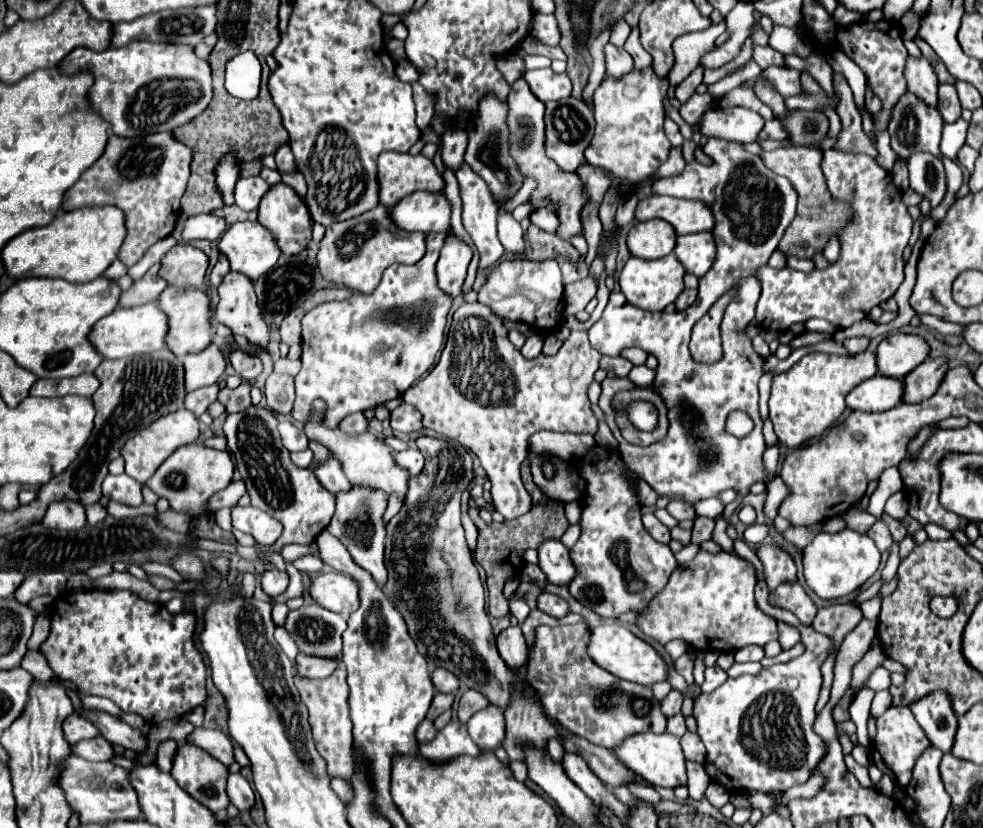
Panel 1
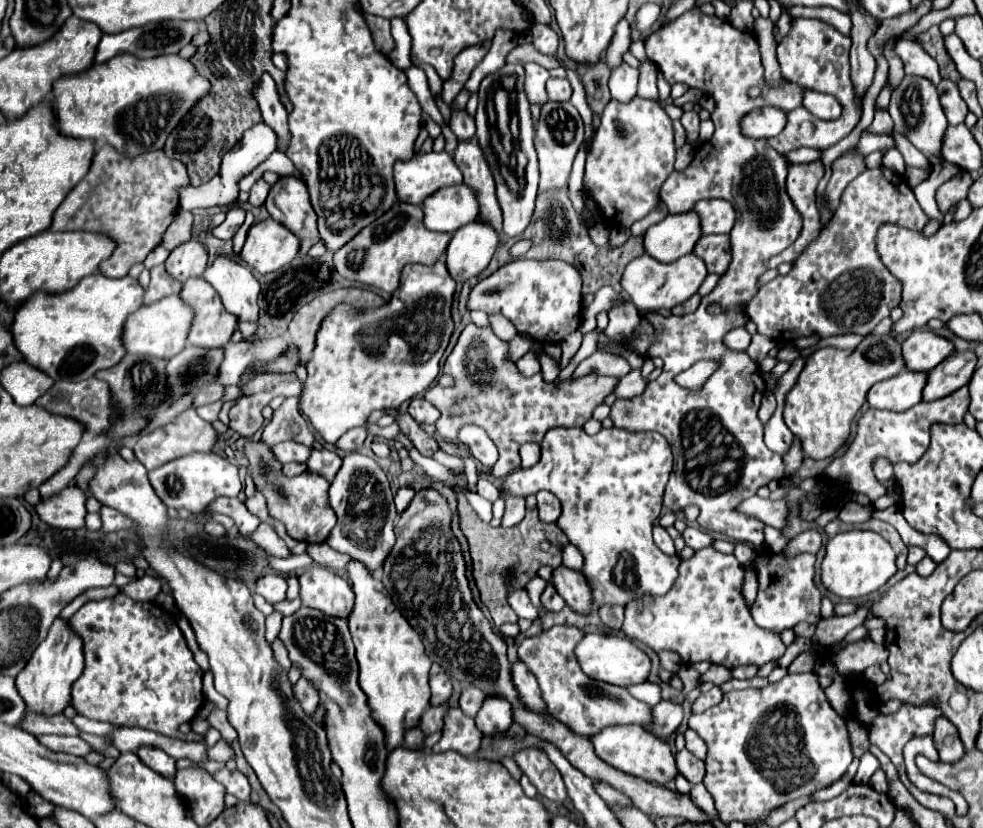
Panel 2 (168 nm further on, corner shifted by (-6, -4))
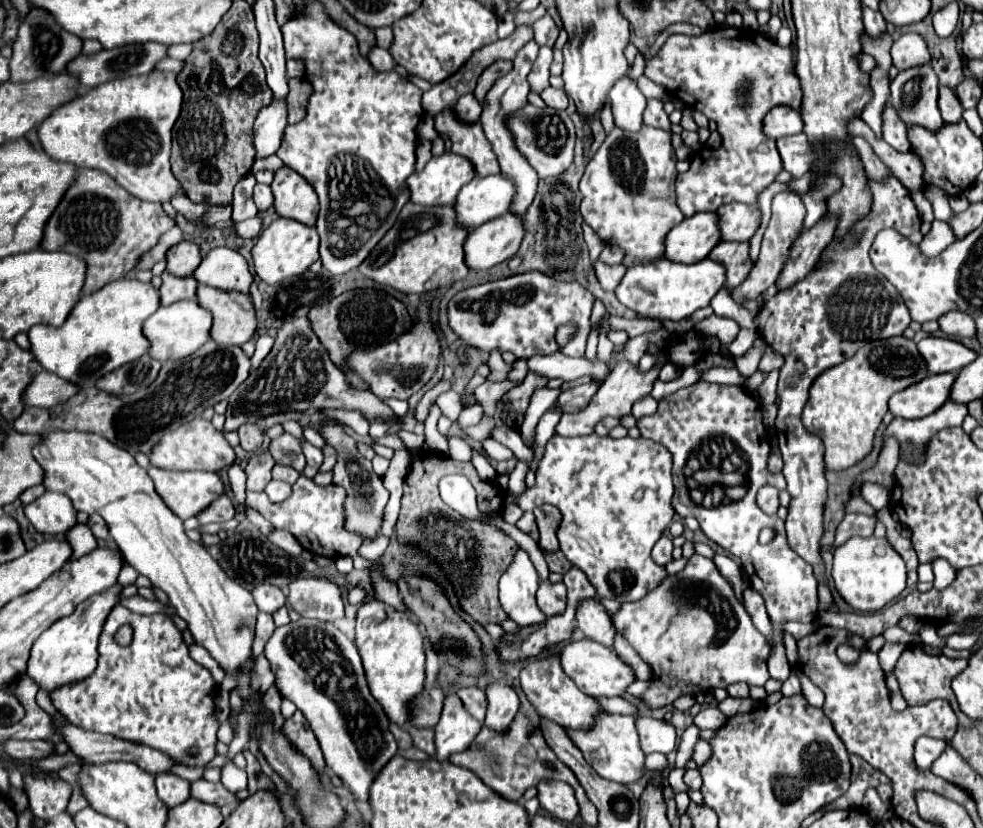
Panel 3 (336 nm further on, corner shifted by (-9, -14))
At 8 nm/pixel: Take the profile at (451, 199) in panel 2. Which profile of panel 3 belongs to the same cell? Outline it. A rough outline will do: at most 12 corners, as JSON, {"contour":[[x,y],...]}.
{"contour":[[503,174],[463,186],[457,222],[467,230],[505,214],[517,190]]}

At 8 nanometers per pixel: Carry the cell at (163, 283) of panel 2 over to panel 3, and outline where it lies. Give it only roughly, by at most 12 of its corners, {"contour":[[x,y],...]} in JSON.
{"contour":[[161,274],[161,304],[193,300],[197,282]]}

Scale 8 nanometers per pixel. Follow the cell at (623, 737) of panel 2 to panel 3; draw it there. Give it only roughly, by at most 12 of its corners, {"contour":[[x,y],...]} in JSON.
{"contour":[[601,712],[587,730],[565,730],[605,780],[643,774],[633,716]]}

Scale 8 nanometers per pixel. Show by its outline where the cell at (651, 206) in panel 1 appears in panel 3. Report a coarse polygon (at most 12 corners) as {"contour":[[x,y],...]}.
{"contour":[[721,206],[723,240],[747,242],[761,226],[761,208]]}

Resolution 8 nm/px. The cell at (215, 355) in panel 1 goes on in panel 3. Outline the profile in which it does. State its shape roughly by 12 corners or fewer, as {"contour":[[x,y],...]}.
{"contour":[[259,336],[251,366],[263,362],[273,346],[271,336]]}

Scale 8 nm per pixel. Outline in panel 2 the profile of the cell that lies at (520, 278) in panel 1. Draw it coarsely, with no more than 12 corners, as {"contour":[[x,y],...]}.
{"contour":[[512,260],[472,288],[558,344],[580,326],[582,278],[564,260]]}

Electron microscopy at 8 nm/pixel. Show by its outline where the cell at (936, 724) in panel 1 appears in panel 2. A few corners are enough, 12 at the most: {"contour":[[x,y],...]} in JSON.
{"contour":[[946,716],[936,720],[934,746],[942,762],[964,756],[956,726]]}

